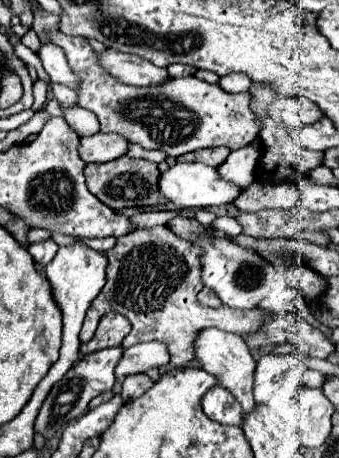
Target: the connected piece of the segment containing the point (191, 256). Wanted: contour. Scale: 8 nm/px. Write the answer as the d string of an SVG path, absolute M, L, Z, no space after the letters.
M168 226L134 230L132 234L118 238L116 246L106 252L108 282L86 314L80 340L88 342L94 336L98 320L104 314L120 312L132 322L134 328L122 342L124 348L150 340L166 342L170 350L170 366L182 368L194 360L194 340L198 332L204 328L220 328L242 338L256 332L272 316L272 312L260 308L210 308L202 306L196 300L196 294L204 288L200 280L200 252L200 246L194 246L192 242L178 238L176 234L172 234Z

